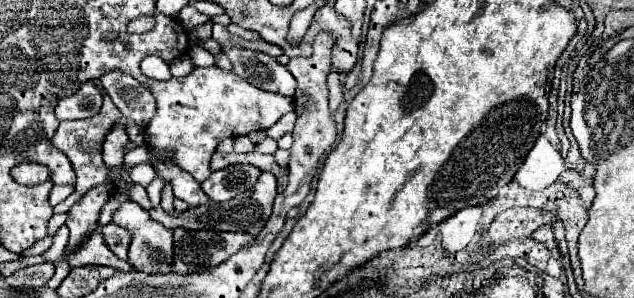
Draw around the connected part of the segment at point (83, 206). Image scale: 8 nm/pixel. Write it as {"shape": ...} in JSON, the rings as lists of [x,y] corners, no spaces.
{"shape":[[[98,185],[96,189],[88,191],[76,205],[72,205],[70,213],[68,213],[68,229],[70,229],[70,241],[68,245],[72,245],[76,249],[76,245],[80,245],[80,237],[88,237],[88,233],[92,233],[92,229],[96,229],[98,223],[98,213],[104,205],[104,201],[108,201],[112,197],[114,189],[112,185]]]}

